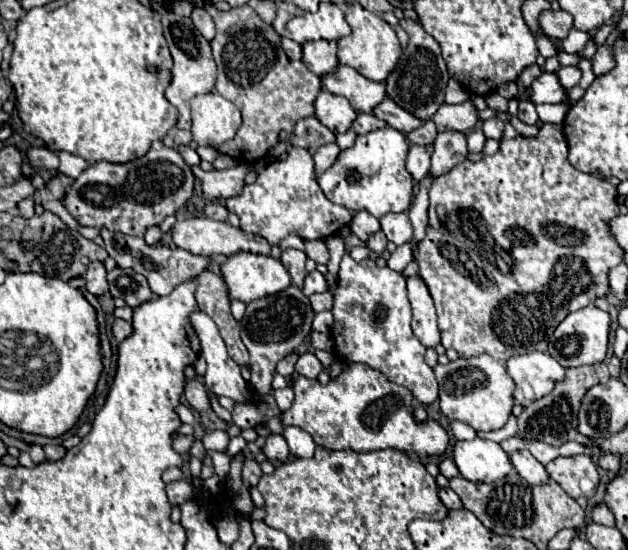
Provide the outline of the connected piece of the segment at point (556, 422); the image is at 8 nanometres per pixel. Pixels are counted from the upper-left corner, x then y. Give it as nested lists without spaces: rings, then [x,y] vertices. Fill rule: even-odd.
[[[604,362],[600,364],[590,364],[590,366],[580,366],[580,368],[568,368],[566,370],[566,380],[556,382],[554,390],[550,394],[546,394],[544,398],[532,402],[528,408],[522,410],[520,418],[518,418],[518,436],[522,438],[530,438],[530,440],[544,440],[548,444],[562,444],[568,440],[580,440],[580,432],[578,432],[578,408],[580,408],[580,400],[584,398],[584,394],[596,386],[596,384],[606,384],[610,378],[608,368]]]

